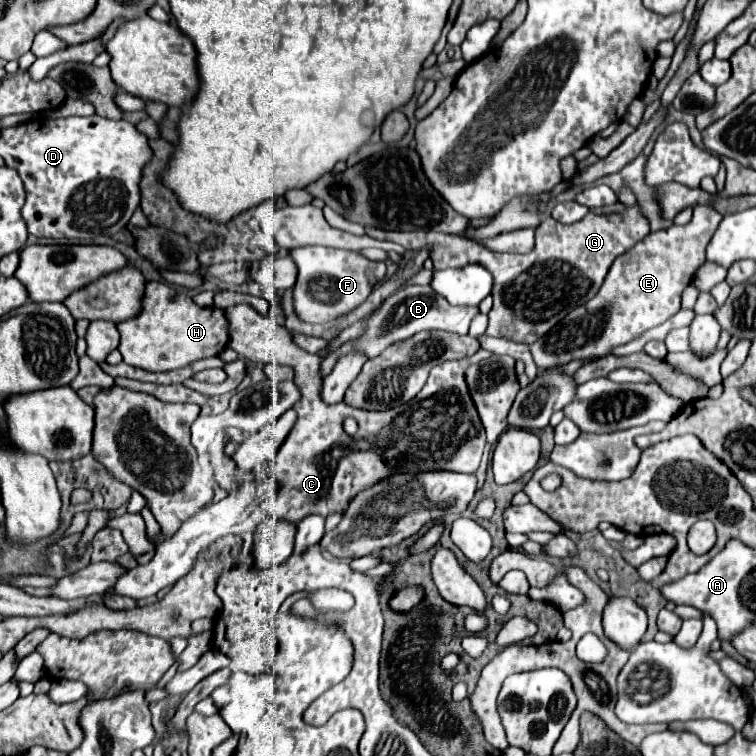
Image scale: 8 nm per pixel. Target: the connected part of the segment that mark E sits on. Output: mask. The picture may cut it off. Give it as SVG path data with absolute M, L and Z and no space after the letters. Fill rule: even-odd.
M696 204L694 216L686 226L650 232L626 254L618 256L598 294L588 304L568 312L552 332L530 344L532 358L540 370L562 366L572 360L596 360L610 354L616 346L640 338L646 330L660 326L680 310L682 290L692 282L696 270L706 262L706 246L718 228L722 214L714 204Z

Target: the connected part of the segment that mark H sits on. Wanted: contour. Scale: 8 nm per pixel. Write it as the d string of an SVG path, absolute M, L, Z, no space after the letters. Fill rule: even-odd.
M156 280L146 284L140 314L120 322L118 332L118 350L124 362L152 372L168 372L202 358L218 356L228 346L228 320L224 310L198 306L188 294Z

